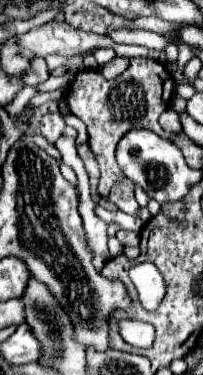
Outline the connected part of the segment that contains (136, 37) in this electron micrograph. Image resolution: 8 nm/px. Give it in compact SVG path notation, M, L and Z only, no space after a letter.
M139 30L137 31L111 31L107 33L107 37L111 37L115 43L137 43L147 49L155 49L157 51L165 51L167 45L177 45L173 39L167 39L163 35L157 35L153 31Z

